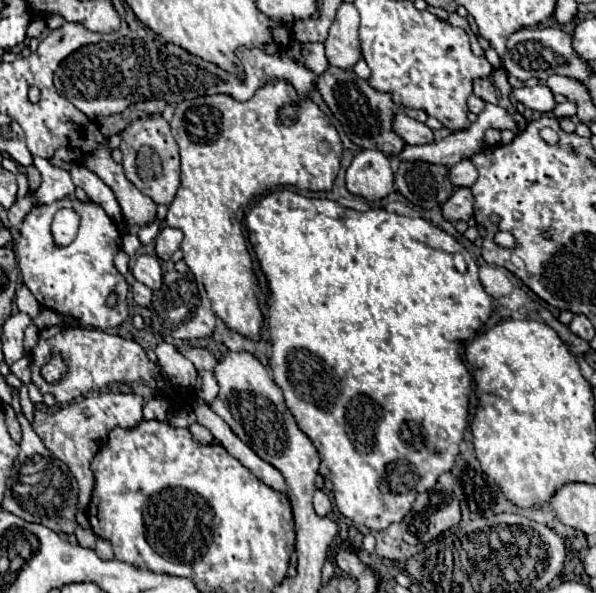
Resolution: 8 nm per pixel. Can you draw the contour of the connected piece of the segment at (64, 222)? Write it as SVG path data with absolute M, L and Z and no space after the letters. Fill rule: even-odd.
M59 209L51 223L55 247L69 245L75 239L77 229L79 229L79 215L73 209Z

